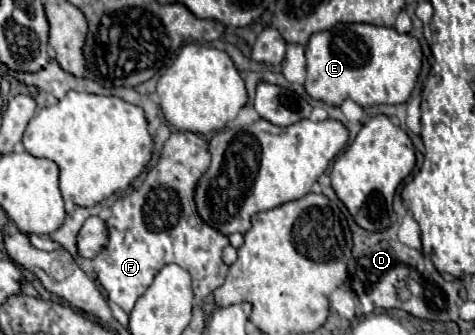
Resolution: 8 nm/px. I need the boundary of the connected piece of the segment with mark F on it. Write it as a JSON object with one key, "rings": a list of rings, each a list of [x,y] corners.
{"rings":[[[174,132],[166,140],[156,164],[148,170],[142,186],[118,198],[112,204],[112,218],[106,222],[110,242],[106,244],[102,254],[98,254],[92,260],[92,270],[94,270],[94,280],[102,284],[102,288],[108,294],[108,300],[118,304],[124,312],[130,312],[134,308],[136,300],[152,284],[156,272],[170,262],[190,272],[194,294],[200,300],[206,300],[208,294],[212,294],[218,286],[224,284],[228,266],[222,262],[222,250],[228,244],[228,236],[216,232],[214,228],[208,228],[208,224],[200,220],[200,214],[196,212],[196,202],[192,200],[192,192],[196,190],[196,180],[200,180],[204,168],[208,168],[208,142],[194,132]]]}

